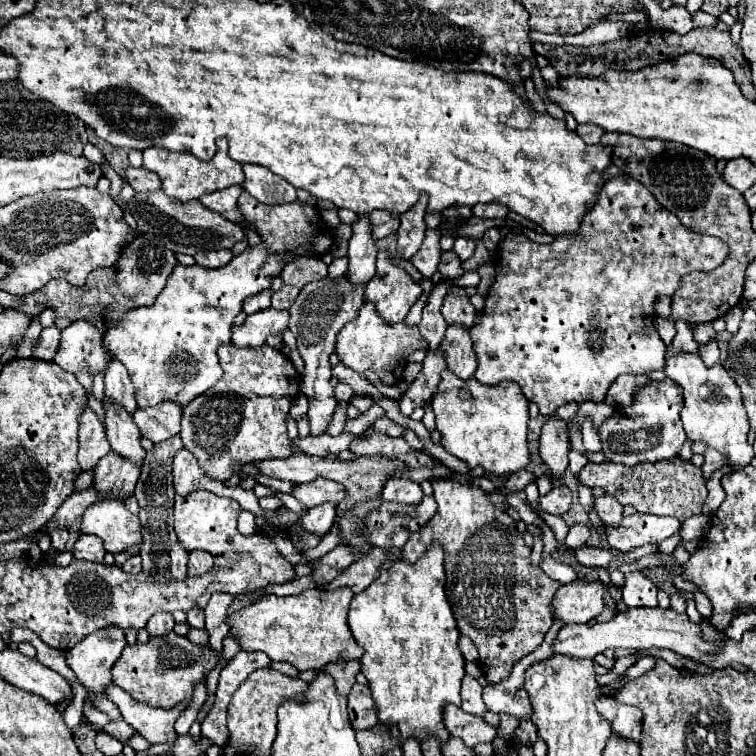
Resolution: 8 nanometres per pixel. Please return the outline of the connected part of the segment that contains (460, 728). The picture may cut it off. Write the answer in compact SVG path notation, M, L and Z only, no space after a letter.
M448 704L444 708L444 726L452 736L462 738L464 744L470 748L474 748L482 742L492 742L494 738L498 738L496 728L486 724L484 718L466 714L462 708L458 708L454 704Z

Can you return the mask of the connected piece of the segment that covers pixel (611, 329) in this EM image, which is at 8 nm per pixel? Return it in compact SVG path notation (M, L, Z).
M620 176L620 178L610 178L604 188L600 190L598 202L596 206L584 216L578 234L562 234L556 236L552 244L538 244L532 242L530 238L526 238L524 234L508 234L506 240L500 244L500 252L498 252L498 262L496 262L496 280L486 296L486 306L482 310L482 320L480 324L470 328L470 336L474 342L474 352L478 358L478 368L474 378L482 384L500 384L504 380L516 382L524 396L532 402L538 404L540 414L544 416L552 416L554 410L562 404L584 404L584 402L592 402L592 404L600 404L606 398L606 390L610 388L610 384L626 372L632 374L650 374L654 370L662 370L666 366L666 344L662 342L662 338L658 336L656 328L654 328L654 300L658 296L672 296L678 286L682 284L682 278L686 274L690 274L692 270L714 270L718 268L724 258L728 256L728 246L714 236L708 234L698 234L692 230L686 230L686 226L682 226L682 222L678 222L676 214L670 214L670 210L666 210L664 206L658 206L658 200L650 194L650 190L646 190L646 186L642 186L642 182L628 178L628 176Z

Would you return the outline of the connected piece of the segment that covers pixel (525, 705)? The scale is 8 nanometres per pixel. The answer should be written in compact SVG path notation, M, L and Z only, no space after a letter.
M532 654L516 662L512 668L512 674L506 680L498 684L488 684L484 688L484 702L490 712L496 712L496 714L506 712L518 720L532 716L532 704L530 704L528 692L524 690L524 678L516 678L516 676L522 676L526 672L526 666L530 664L532 664Z

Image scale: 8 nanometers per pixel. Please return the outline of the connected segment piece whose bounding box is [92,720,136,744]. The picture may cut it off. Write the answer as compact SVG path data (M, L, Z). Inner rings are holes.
M112 720L112 722L108 722L104 728L100 728L100 726L96 726L96 724L92 724L96 730L106 730L106 732L110 732L112 736L116 736L122 744L128 744L128 740L136 734L136 730L130 726L130 724L126 724L124 720Z

